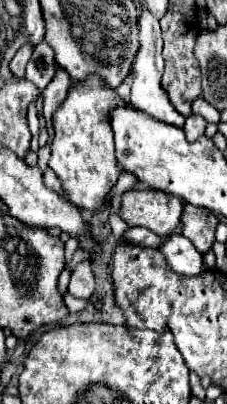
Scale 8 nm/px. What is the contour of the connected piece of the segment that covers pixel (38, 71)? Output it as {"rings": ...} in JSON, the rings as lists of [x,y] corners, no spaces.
{"rings":[[[46,41],[38,43],[32,51],[32,57],[26,67],[26,79],[32,81],[42,91],[52,81],[56,69],[58,69],[58,65],[54,61],[52,47]]]}

